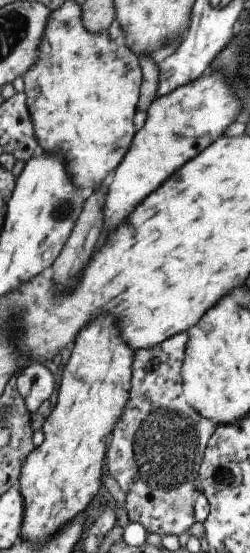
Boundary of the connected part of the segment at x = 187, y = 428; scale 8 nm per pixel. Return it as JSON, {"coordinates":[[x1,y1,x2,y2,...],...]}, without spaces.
{"coordinates":[[174,334,148,349,134,350,131,361,130,389,119,418,113,425,105,462,108,473,124,492,124,509,129,522,141,524,146,532,178,537,193,524,195,478,203,458,207,439,216,429,216,422,201,416,182,395,180,366,188,334]]}

